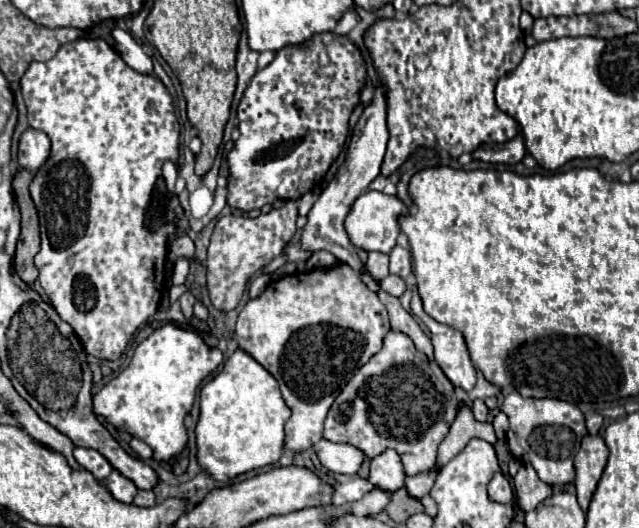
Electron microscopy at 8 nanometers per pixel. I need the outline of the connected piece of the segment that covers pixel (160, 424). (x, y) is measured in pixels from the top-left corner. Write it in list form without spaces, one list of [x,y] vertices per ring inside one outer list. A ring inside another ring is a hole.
[[[165,324],[153,330],[153,334],[147,336],[143,342],[139,342],[129,366],[121,370],[119,376],[109,380],[93,396],[93,412],[103,416],[117,430],[129,432],[131,436],[145,440],[153,448],[155,460],[169,460],[173,456],[179,456],[179,452],[187,444],[187,430],[183,418],[193,406],[199,382],[207,378],[221,362],[223,362],[223,352],[219,348],[209,348],[195,330],[185,330],[175,324]]]

